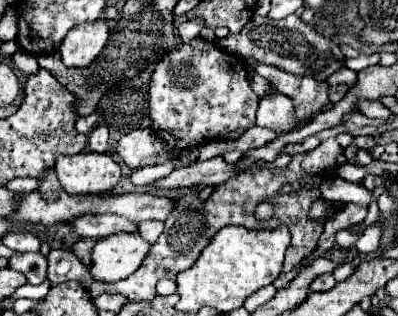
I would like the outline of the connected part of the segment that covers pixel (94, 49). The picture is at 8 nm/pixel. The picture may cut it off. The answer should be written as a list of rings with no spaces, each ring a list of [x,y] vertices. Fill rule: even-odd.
[[[105,20],[75,26],[73,30],[69,30],[69,34],[63,38],[59,46],[63,64],[69,68],[89,66],[99,56],[107,40],[109,40],[109,26]]]

